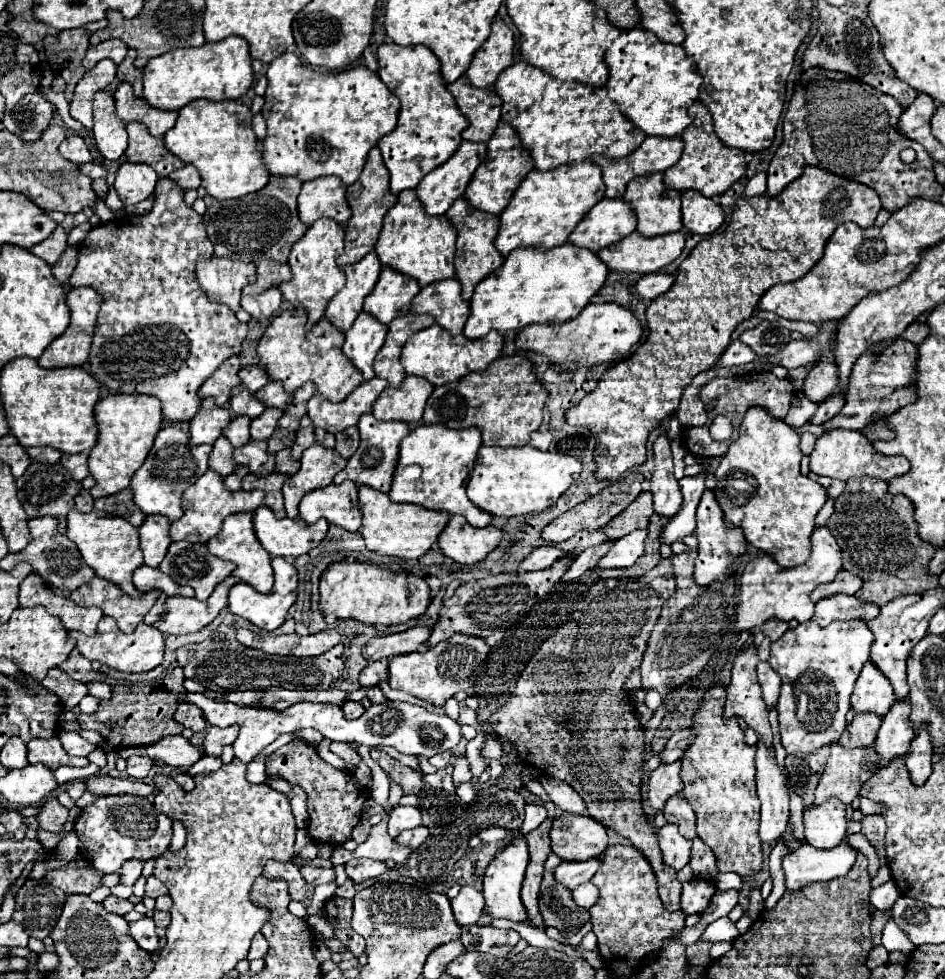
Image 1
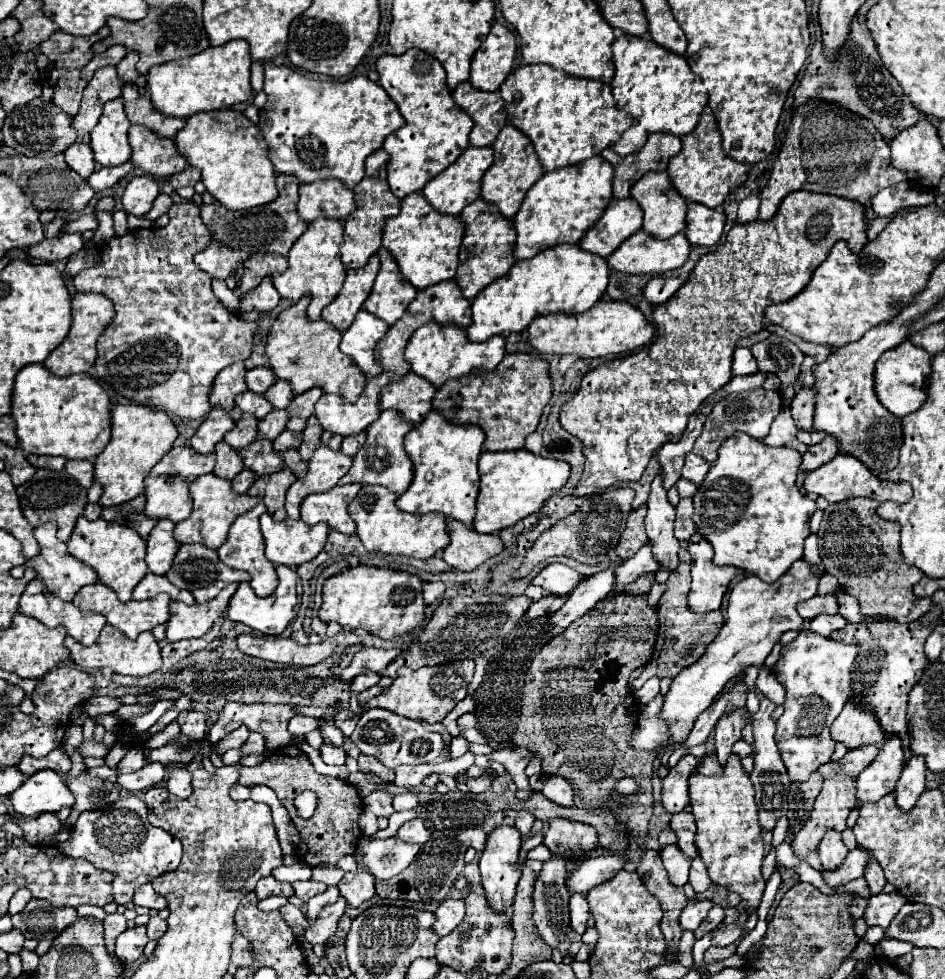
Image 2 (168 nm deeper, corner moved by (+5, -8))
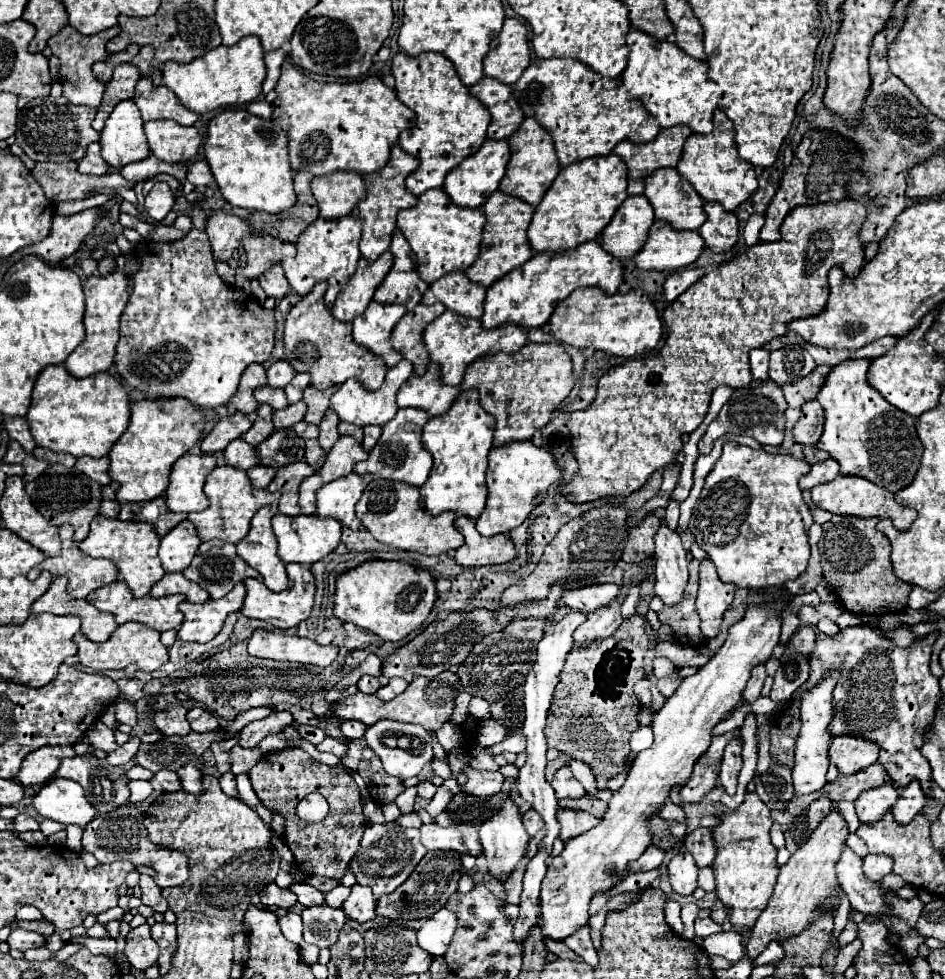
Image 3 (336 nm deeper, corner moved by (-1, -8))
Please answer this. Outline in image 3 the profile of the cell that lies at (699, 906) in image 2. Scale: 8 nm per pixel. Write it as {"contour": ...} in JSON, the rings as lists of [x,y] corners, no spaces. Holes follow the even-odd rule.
{"contour":[[[712,918],[696,920],[696,936],[706,938],[706,936],[710,936],[710,934],[718,934],[718,932],[722,932],[722,928],[720,928]]]}

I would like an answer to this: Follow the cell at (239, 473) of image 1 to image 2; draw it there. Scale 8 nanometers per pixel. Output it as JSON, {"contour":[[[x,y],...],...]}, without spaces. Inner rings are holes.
{"contour":[[[244,468],[244,470],[232,480],[232,490],[234,490],[236,494],[242,494],[242,492],[246,492],[246,490],[252,486],[254,480],[256,480],[256,474]]]}

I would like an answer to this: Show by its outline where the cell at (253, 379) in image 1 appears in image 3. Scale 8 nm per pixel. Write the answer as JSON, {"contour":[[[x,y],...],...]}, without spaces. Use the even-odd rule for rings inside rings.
{"contour":[[[278,360],[268,368],[268,386],[284,388],[294,376],[296,376],[296,370],[286,360]]]}

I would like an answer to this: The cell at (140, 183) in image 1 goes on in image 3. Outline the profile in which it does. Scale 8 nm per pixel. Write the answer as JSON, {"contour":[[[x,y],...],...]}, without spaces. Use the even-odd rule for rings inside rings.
{"contour":[[[156,182],[150,190],[150,194],[146,196],[146,214],[156,220],[156,222],[162,222],[166,218],[166,214],[172,210],[174,206],[174,194],[170,190],[170,186],[166,182]]]}

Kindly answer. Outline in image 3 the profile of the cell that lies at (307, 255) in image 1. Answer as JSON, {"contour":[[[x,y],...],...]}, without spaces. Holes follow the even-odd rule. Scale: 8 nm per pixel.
{"contour":[[[348,214],[348,216],[338,218],[338,220],[318,218],[316,222],[312,222],[298,236],[298,242],[296,242],[298,254],[292,260],[282,262],[286,278],[290,282],[290,288],[296,290],[300,296],[306,296],[314,288],[316,282],[326,280],[328,292],[326,292],[324,300],[326,300],[326,306],[332,308],[338,292],[344,288],[348,278],[354,274],[356,264],[360,260],[360,250],[358,250],[360,236],[362,236],[362,222],[356,214]]]}

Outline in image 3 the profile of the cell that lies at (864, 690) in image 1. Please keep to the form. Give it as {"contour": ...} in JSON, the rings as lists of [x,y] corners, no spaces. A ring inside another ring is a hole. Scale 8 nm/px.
{"contour":[[[834,736],[828,750],[830,764],[834,764],[842,776],[866,770],[866,766],[878,760],[878,752],[880,748],[876,744],[854,736]]]}

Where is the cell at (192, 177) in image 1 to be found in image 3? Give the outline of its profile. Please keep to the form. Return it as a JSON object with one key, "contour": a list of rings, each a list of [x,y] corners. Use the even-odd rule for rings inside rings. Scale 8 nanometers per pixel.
{"contour":[[[196,160],[188,166],[188,180],[194,184],[194,186],[200,186],[200,184],[210,184],[214,180],[212,176],[212,170],[208,166],[206,160]]]}

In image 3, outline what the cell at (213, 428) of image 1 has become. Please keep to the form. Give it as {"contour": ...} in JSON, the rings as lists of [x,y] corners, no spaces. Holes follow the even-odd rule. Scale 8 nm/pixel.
{"contour":[[[236,412],[228,418],[222,418],[216,428],[200,442],[200,448],[202,452],[206,454],[216,454],[216,452],[222,452],[232,440],[240,438],[246,430],[250,430],[252,422],[242,414],[242,412]]]}

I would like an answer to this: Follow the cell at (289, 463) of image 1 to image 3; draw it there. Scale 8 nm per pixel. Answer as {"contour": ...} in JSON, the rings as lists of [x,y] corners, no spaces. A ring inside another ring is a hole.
{"contour":[[[308,440],[306,442],[306,462],[312,466],[312,468],[320,468],[320,464],[324,462],[324,450],[320,448],[320,444],[316,440]]]}

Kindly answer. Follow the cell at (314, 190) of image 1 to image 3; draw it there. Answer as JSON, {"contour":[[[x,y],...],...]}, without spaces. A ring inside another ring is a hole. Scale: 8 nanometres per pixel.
{"contour":[[[334,172],[312,180],[312,194],[322,218],[340,218],[354,210],[364,196],[364,180],[354,172]]]}

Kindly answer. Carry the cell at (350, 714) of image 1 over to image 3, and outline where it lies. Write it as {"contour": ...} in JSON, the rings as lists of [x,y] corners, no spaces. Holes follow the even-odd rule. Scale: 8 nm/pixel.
{"contour":[[[344,720],[344,722],[340,724],[340,728],[342,728],[344,738],[350,740],[350,742],[362,738],[364,732],[366,732],[366,726],[364,726],[362,722],[358,722],[358,720]]]}

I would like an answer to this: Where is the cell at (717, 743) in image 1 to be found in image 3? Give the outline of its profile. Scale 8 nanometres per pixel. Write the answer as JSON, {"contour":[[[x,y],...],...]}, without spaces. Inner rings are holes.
{"contour":[[[752,792],[746,794],[746,800],[734,814],[722,816],[722,824],[714,828],[714,840],[718,848],[712,864],[716,876],[716,896],[730,908],[730,924],[740,930],[754,926],[756,918],[766,908],[778,878],[776,848],[770,842],[770,826],[770,808],[758,798],[756,792]]]}

